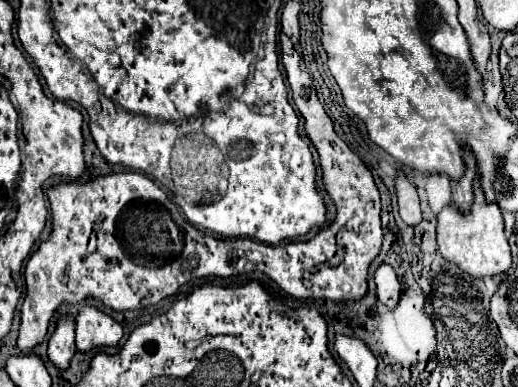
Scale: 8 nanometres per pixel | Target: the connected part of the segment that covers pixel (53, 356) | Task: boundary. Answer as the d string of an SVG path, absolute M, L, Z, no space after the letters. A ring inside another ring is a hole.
M63 314L57 320L57 328L53 336L49 338L49 360L65 370L69 366L69 360L75 354L75 318L71 314Z

